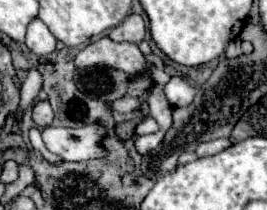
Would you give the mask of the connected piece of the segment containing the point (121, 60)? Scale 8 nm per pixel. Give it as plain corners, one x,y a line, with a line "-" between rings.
108,36
88,44
82,48
74,58
75,65
79,68
93,66
106,66
118,68
128,76
142,72
146,68
146,60
136,44
130,42
112,42

